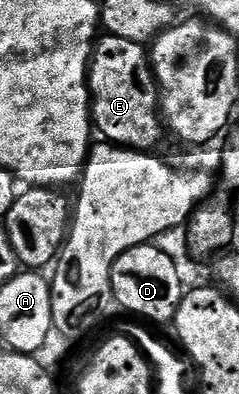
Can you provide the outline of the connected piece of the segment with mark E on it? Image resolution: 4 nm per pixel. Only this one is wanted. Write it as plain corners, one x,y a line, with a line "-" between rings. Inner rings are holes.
102,35
93,45
93,57
89,59
89,102
94,129
101,132
106,141
138,152
149,152
161,140
163,117
161,114
161,93
157,90
157,80
153,77
153,66
146,45
131,42
127,38

